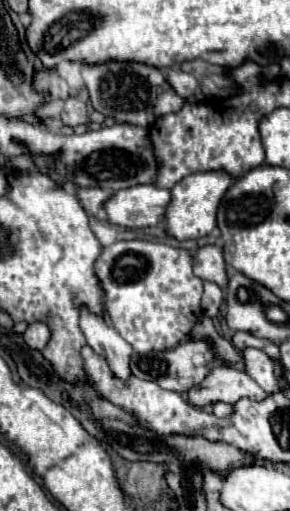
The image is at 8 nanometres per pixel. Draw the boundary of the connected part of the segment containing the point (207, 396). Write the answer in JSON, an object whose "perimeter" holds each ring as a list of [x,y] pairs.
{"perimeter":[[[233,366],[211,368],[211,374],[207,374],[207,378],[199,382],[199,386],[193,386],[187,392],[187,400],[197,408],[215,402],[235,404],[239,398],[265,400],[267,392],[251,376]]]}

